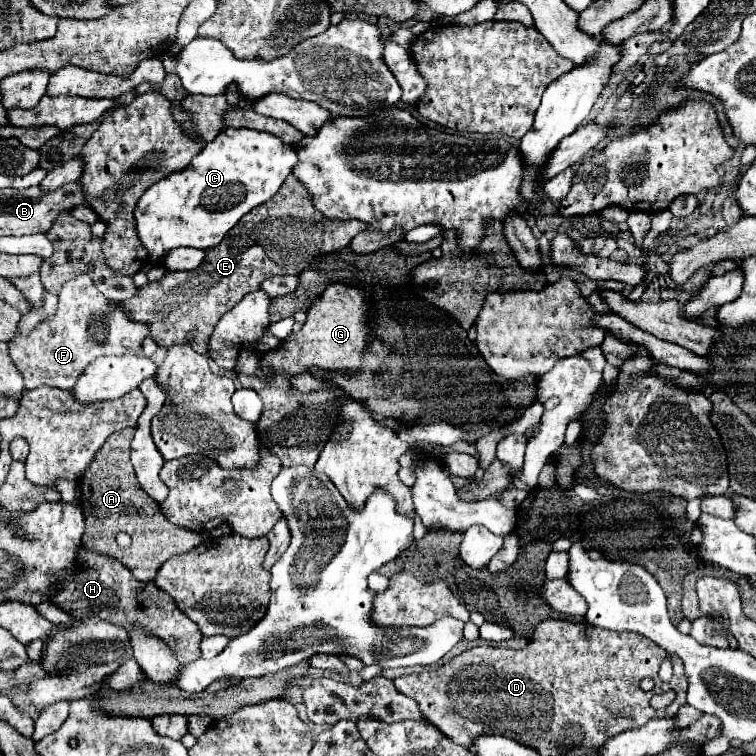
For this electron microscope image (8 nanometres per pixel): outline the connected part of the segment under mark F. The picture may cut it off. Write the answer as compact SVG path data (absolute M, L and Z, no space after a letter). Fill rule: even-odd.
M76 276L68 280L58 294L56 312L36 324L28 338L14 338L10 344L10 356L16 368L22 372L26 388L52 386L60 390L72 390L82 368L98 356L122 356L140 354L142 342L150 328L128 320L128 316L108 304L108 300L94 288L90 276Z

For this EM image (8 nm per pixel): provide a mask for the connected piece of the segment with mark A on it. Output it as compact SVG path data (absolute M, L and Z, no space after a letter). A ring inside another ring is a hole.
M134 428L114 432L96 452L94 460L90 462L90 466L86 468L80 480L80 490L82 490L80 506L86 516L86 532L82 536L82 546L100 554L116 556L124 566L128 566L134 572L138 580L148 582L154 580L158 568L168 558L190 552L202 542L202 536L198 532L190 532L166 522L166 518L158 508L158 502L154 502L140 488L130 464L132 436L134 436ZM118 532L126 532L132 536L130 548L120 548L116 544L114 536Z

